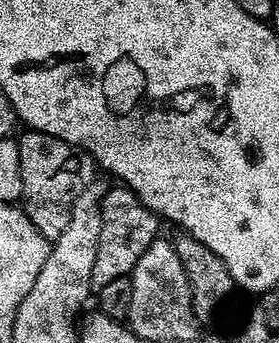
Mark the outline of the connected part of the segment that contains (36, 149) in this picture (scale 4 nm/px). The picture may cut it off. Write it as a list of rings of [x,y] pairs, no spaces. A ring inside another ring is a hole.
[[[28,130],[25,133],[25,136],[19,137],[18,140],[20,200],[32,225],[51,242],[60,237],[62,230],[66,230],[66,226],[70,226],[72,207],[86,183],[85,157],[65,140],[59,140],[45,132]]]

